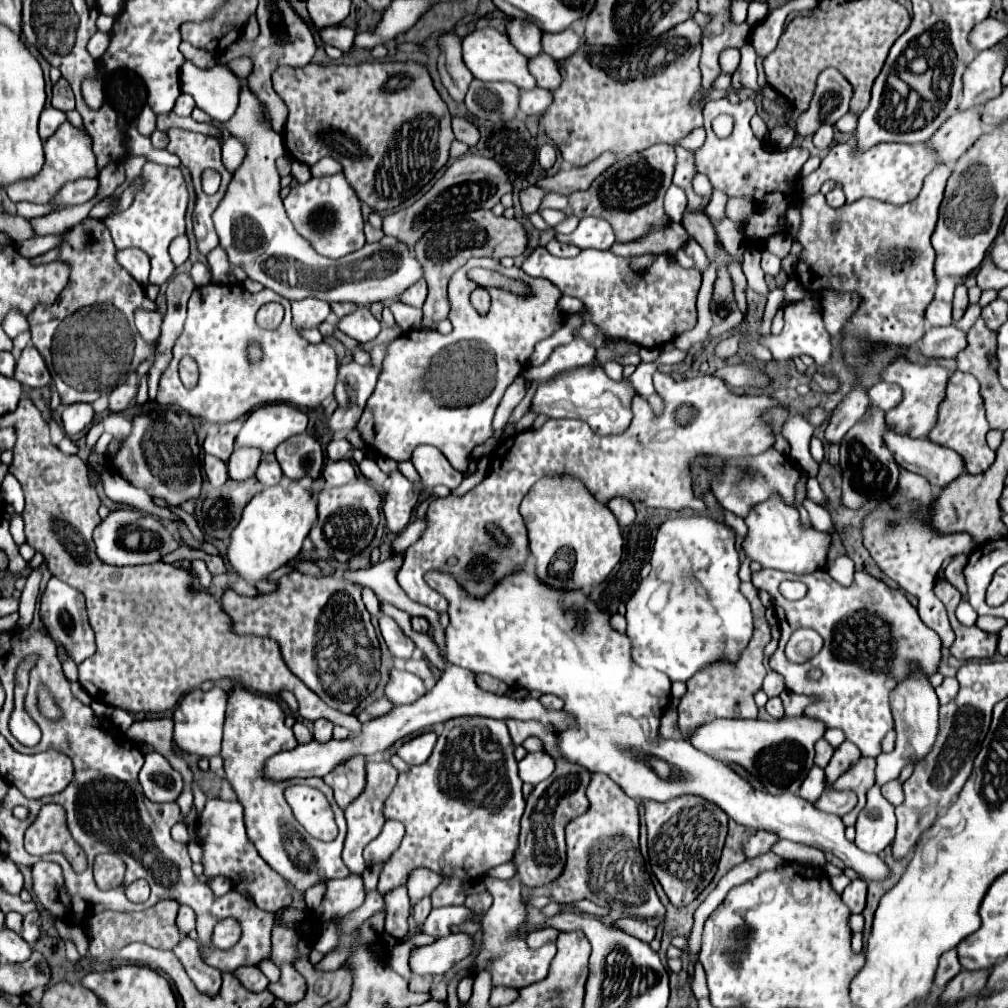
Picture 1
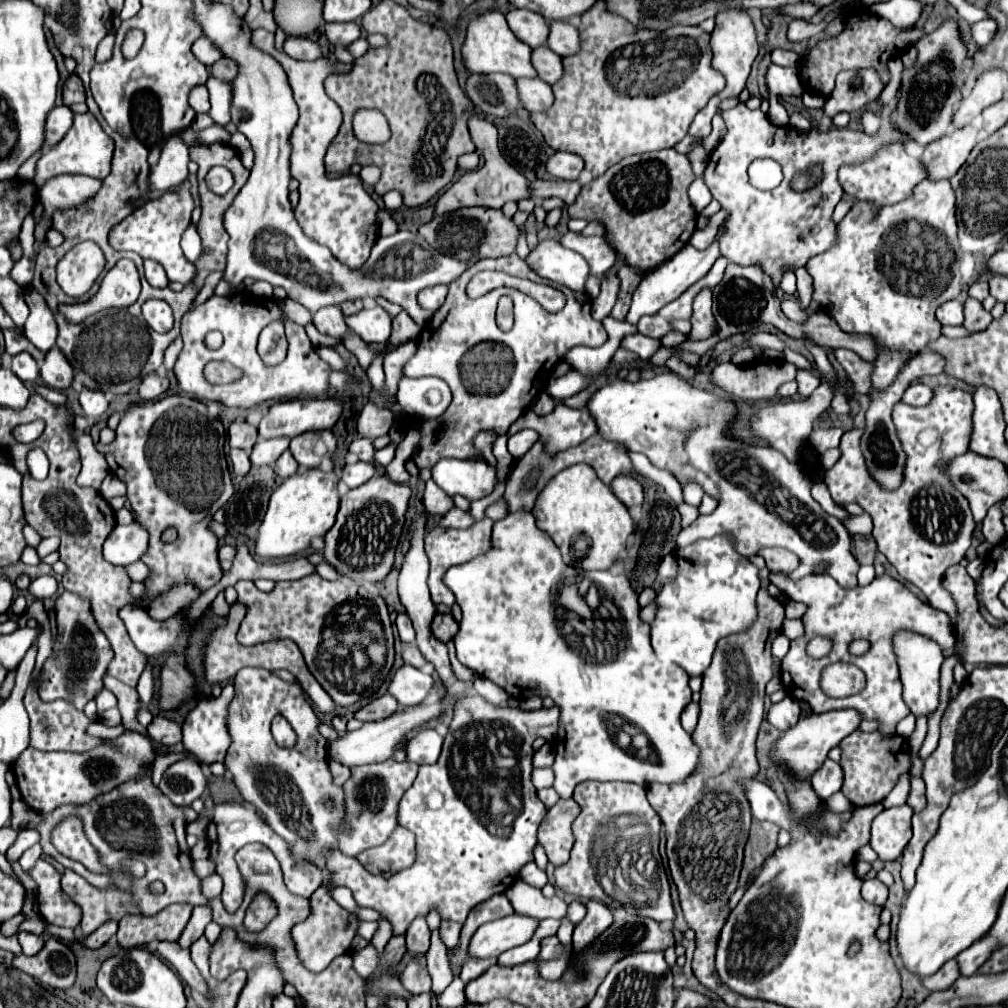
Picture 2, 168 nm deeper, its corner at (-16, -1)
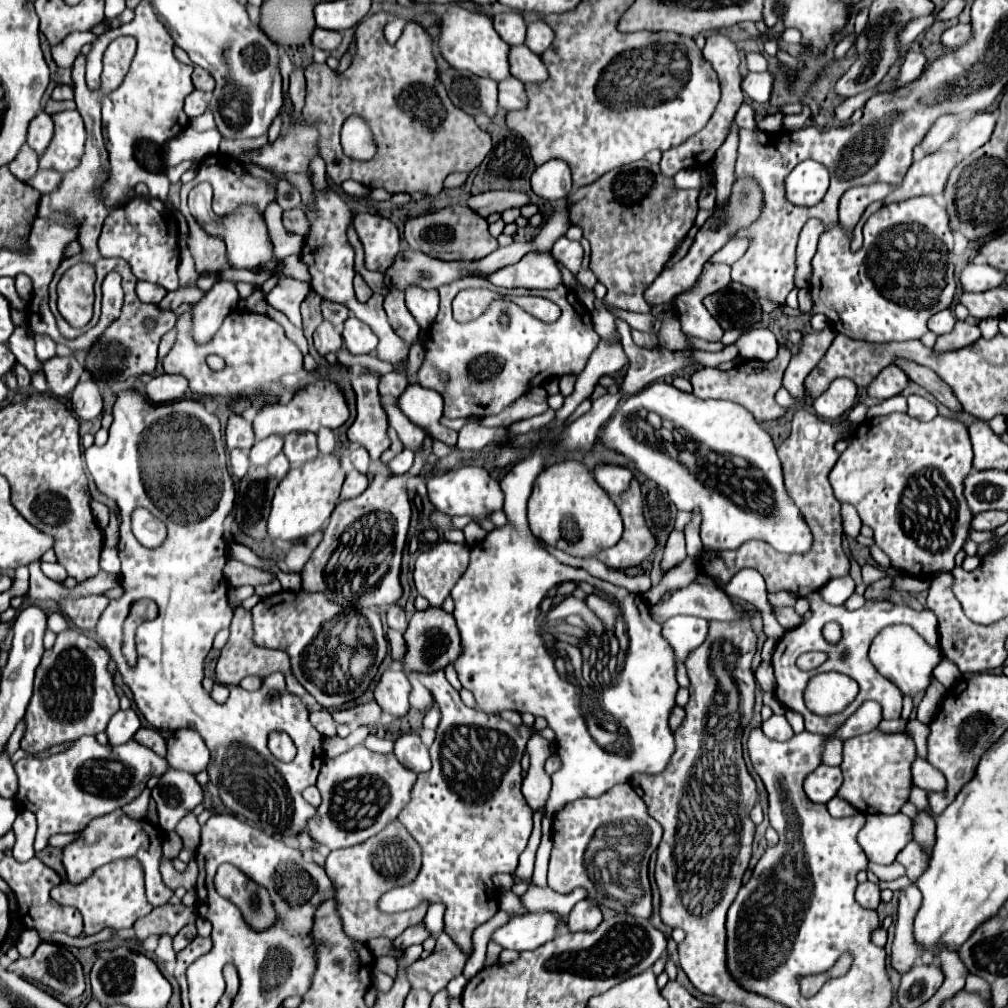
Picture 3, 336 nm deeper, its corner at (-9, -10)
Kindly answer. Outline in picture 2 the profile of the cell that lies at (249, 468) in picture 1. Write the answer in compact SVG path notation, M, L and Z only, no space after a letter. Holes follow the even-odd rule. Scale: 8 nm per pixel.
M270 438L270 440L260 440L256 442L250 460L254 466L264 466L264 464L274 464L284 450L288 450L288 438Z

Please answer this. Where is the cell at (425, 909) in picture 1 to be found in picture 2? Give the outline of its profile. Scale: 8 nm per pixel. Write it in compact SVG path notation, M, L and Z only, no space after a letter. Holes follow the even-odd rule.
M434 930L432 932L432 944L430 944L430 950L428 950L428 972L430 972L432 982L434 982L434 994L436 994L436 998L444 992L444 988L454 978L446 954L448 954L448 950L446 950L446 946L440 940L438 930Z

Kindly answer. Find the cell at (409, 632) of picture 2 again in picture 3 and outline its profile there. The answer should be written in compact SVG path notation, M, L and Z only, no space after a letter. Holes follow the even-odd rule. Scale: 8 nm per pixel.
M393 605L387 613L387 623L391 629L399 631L399 633L405 633L407 631L407 619L405 619L405 611L397 605Z

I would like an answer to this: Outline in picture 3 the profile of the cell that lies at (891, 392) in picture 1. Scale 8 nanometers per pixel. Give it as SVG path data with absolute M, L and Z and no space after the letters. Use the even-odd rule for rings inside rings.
M909 395L907 397L907 403L909 403L907 413L911 417L919 419L919 421L929 421L929 419L933 419L937 415L935 403L931 403L931 401L927 401L927 399L919 397L919 395Z

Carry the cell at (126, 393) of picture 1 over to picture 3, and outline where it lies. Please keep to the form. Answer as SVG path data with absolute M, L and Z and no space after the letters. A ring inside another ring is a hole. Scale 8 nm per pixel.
M159 375L145 385L145 395L153 403L167 403L183 399L187 393L187 379L177 375Z

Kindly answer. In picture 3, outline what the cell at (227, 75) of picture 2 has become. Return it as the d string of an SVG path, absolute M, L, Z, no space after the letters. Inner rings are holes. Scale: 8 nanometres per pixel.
M195 67L193 83L195 83L195 89L201 89L201 91L213 91L215 89L215 79L203 67Z

